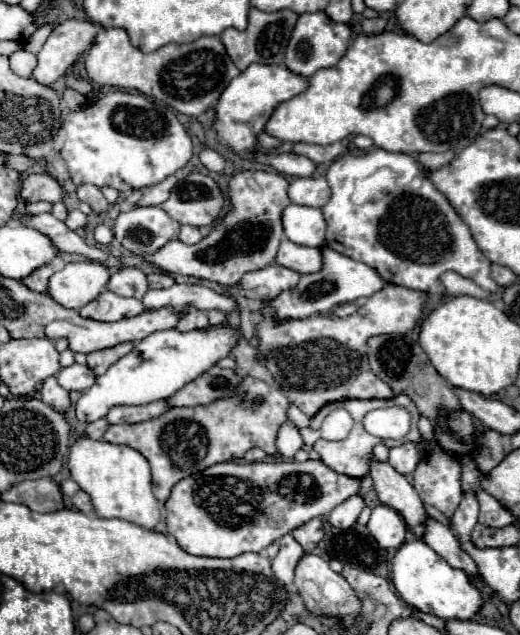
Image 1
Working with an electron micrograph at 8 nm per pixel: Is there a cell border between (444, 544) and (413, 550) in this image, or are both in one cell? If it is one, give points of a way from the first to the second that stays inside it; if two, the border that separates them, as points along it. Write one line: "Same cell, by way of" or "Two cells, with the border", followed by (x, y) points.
Two cells, with the border (419, 538), (420, 541), (423, 541), (428, 547), (436, 551), (452, 567), (462, 569), (462, 571), (465, 571), (473, 578)

